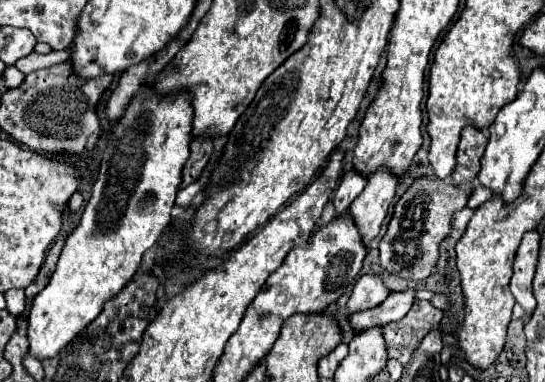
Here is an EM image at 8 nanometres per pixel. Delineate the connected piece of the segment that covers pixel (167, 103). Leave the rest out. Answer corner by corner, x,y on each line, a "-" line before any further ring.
151,83
143,85
135,93
123,119
109,135
99,175
93,185
91,199
83,211
81,223
65,239
55,273
51,275
47,287
33,299
33,305
29,309
27,339
31,357
45,361
53,355
59,355
63,347
67,347
93,319
97,319
103,305
133,279
141,265
143,253
155,245
155,241
161,237
163,229
171,221
171,209
181,183
181,169
189,157
191,119
193,111
187,93
157,97
151,91

